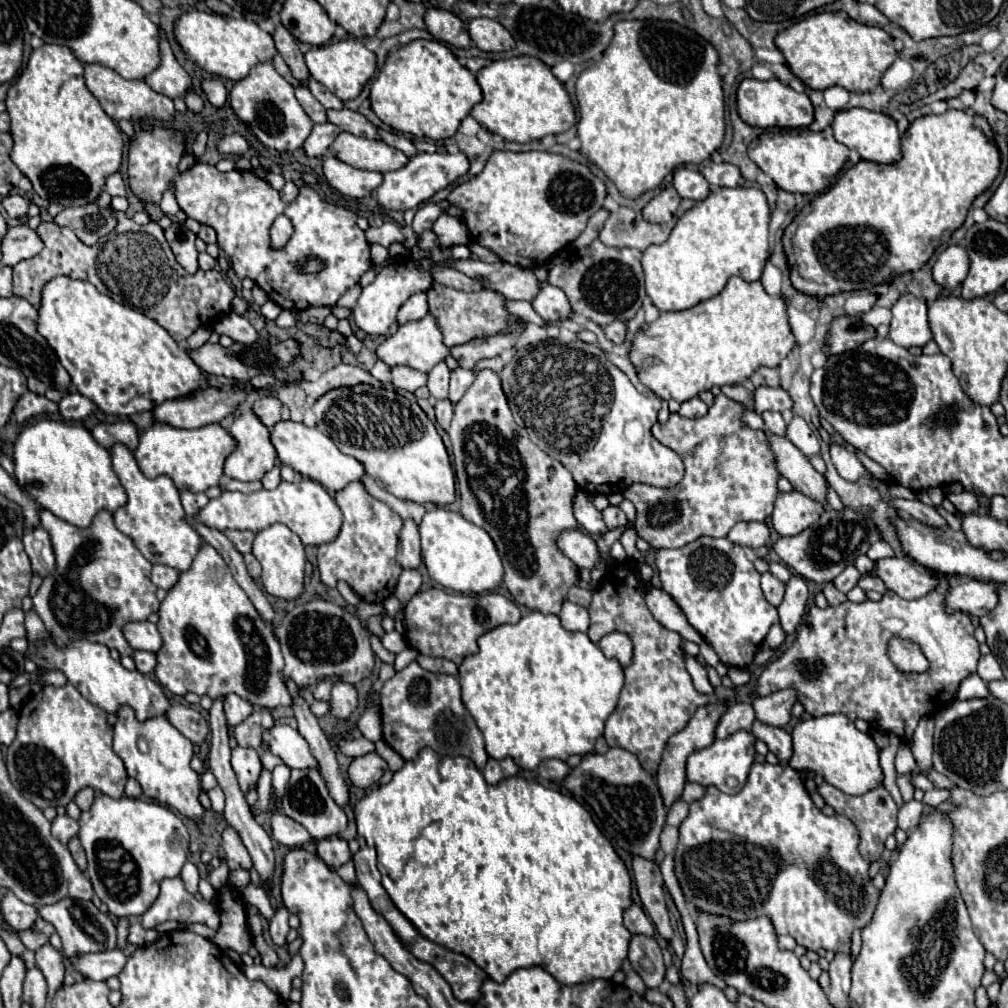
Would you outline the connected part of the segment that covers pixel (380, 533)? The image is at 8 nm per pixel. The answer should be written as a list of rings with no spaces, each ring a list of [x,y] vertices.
[[[349,482],[335,494],[335,502],[343,512],[343,526],[337,540],[317,548],[317,568],[321,572],[321,580],[329,588],[335,588],[337,580],[345,580],[361,600],[383,602],[393,594],[401,574],[395,552],[403,520],[385,502],[367,494],[361,482]]]

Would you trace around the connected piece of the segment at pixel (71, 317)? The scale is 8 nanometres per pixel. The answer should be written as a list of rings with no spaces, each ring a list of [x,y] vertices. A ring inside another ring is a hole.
[[[51,278],[43,286],[37,314],[37,332],[69,372],[73,388],[107,414],[131,416],[147,412],[165,400],[199,390],[205,382],[201,368],[177,346],[165,328],[101,294],[87,280]]]

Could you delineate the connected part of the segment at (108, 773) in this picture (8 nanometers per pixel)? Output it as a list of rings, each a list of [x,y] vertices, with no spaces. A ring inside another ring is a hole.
[[[69,682],[65,686],[45,686],[35,694],[21,710],[17,722],[17,736],[7,748],[7,770],[13,786],[37,808],[57,808],[67,806],[81,788],[91,786],[111,798],[121,798],[127,782],[127,772],[123,760],[113,752],[113,728],[107,724],[107,712],[103,708],[85,700],[75,686]]]

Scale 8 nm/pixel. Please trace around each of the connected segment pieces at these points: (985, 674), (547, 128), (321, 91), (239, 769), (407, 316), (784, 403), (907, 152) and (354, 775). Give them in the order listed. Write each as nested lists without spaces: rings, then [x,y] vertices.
[[[987,654],[987,656],[981,656],[981,658],[979,658],[977,674],[979,674],[979,678],[981,678],[983,682],[991,682],[991,680],[1001,680],[1001,678],[1003,678],[1001,666],[999,666],[999,662],[995,660],[993,654]]]
[[[513,56],[491,62],[479,70],[477,82],[483,90],[483,100],[471,110],[471,116],[503,140],[541,140],[547,134],[565,132],[575,124],[575,108],[565,86],[553,76],[551,68],[533,56]]]
[[[309,78],[307,88],[311,90],[311,94],[313,94],[325,108],[333,108],[333,110],[341,110],[341,108],[343,108],[343,102],[341,102],[333,92],[329,92],[323,84],[319,84],[315,78]]]
[[[235,746],[231,750],[231,766],[237,774],[239,786],[243,792],[249,790],[249,786],[257,784],[259,774],[261,774],[261,760],[255,748],[241,748]]]
[[[415,292],[413,296],[409,296],[409,300],[401,306],[399,314],[397,314],[397,322],[405,324],[409,320],[419,320],[429,312],[427,306],[427,294],[425,292]]]
[[[759,386],[753,390],[753,406],[761,414],[765,410],[783,412],[793,406],[793,400],[783,388],[771,388],[771,386]]]
[[[947,110],[945,114],[939,114],[939,116],[929,114],[929,116],[917,118],[909,126],[909,130],[901,136],[901,144],[903,144],[903,148],[901,148],[903,150],[903,158],[899,162],[895,162],[895,164],[875,164],[875,162],[867,162],[867,160],[857,162],[853,168],[849,168],[835,182],[835,186],[831,186],[827,192],[823,192],[815,200],[811,200],[793,218],[793,222],[785,228],[785,234],[783,234],[783,250],[787,254],[787,264],[789,264],[791,276],[799,276],[799,278],[791,278],[791,284],[793,284],[793,288],[797,292],[803,292],[803,294],[809,294],[809,296],[829,296],[829,294],[835,294],[835,292],[869,290],[869,288],[873,288],[877,284],[889,282],[889,278],[893,278],[893,276],[899,276],[899,274],[911,272],[911,270],[919,270],[931,258],[931,254],[935,252],[935,248],[941,246],[943,242],[947,242],[951,238],[951,234],[963,224],[971,202],[981,192],[985,192],[991,186],[991,182],[995,180],[995,176],[999,174],[999,164],[1001,164],[999,150],[997,150],[997,146],[993,142],[993,132],[991,132],[989,122],[983,116],[979,116],[979,114],[971,114],[971,112],[963,112],[963,110]]]
[[[375,752],[359,756],[351,762],[349,766],[349,780],[357,786],[357,788],[369,788],[371,784],[377,784],[383,776],[383,772],[387,770],[387,762],[377,756]]]

